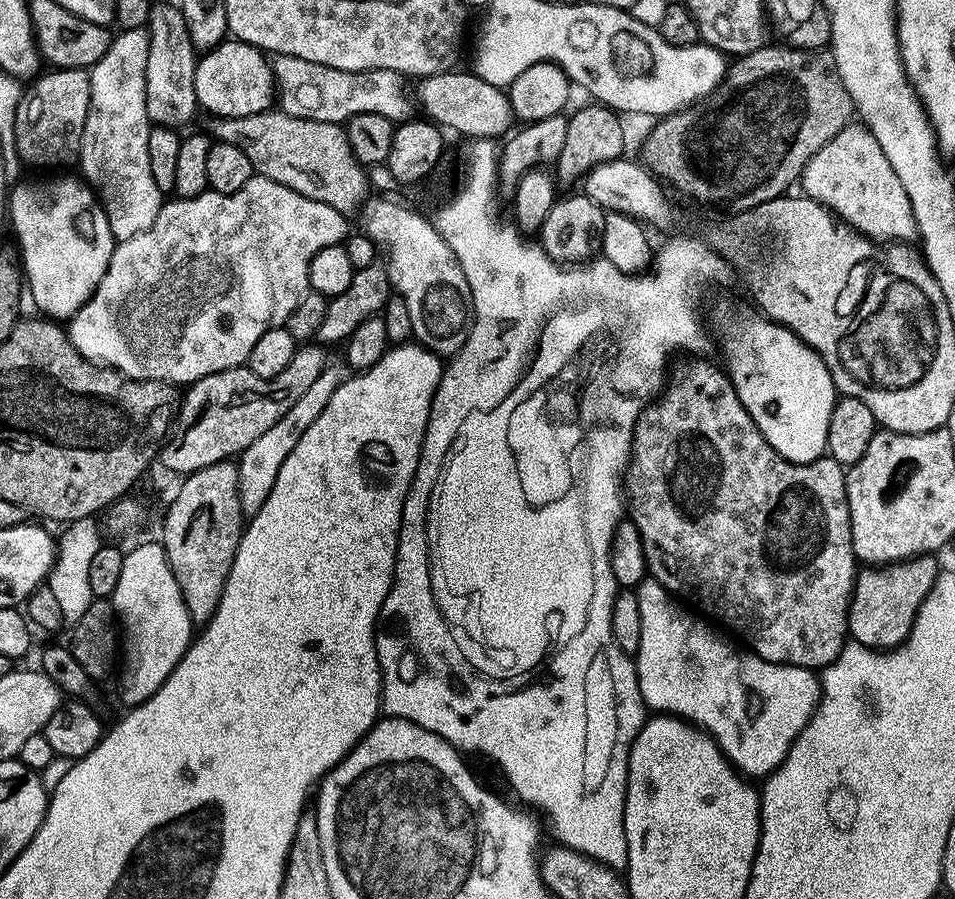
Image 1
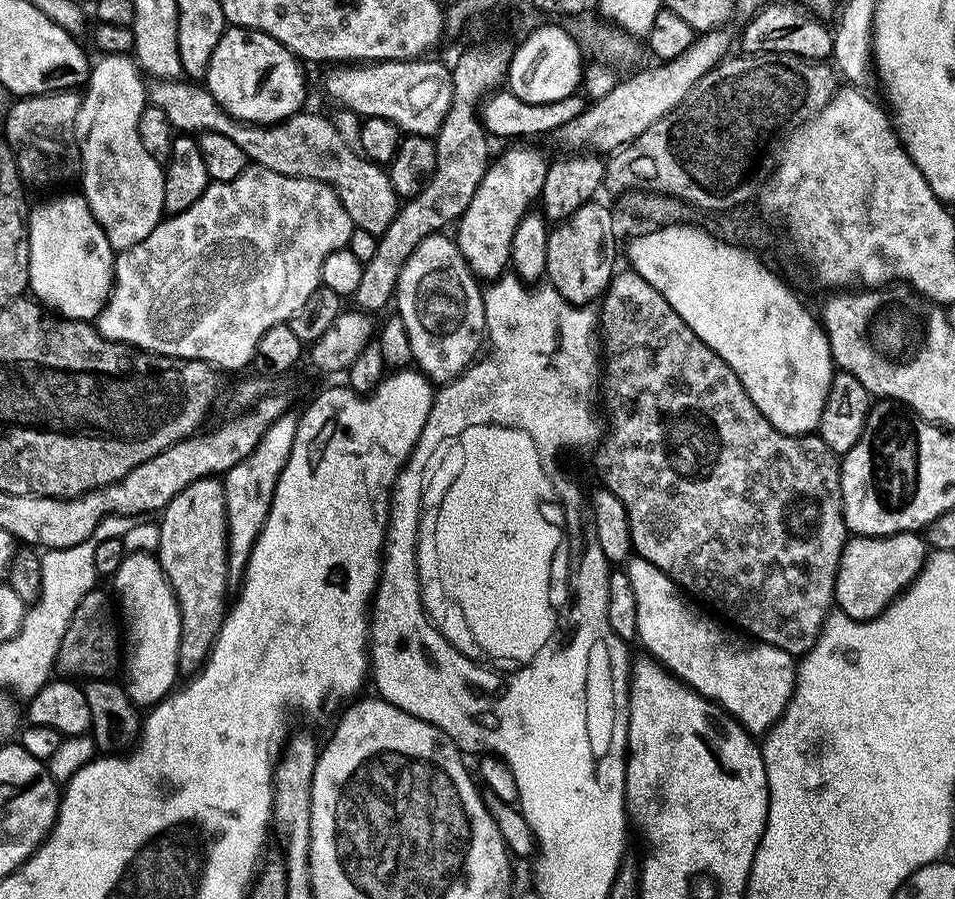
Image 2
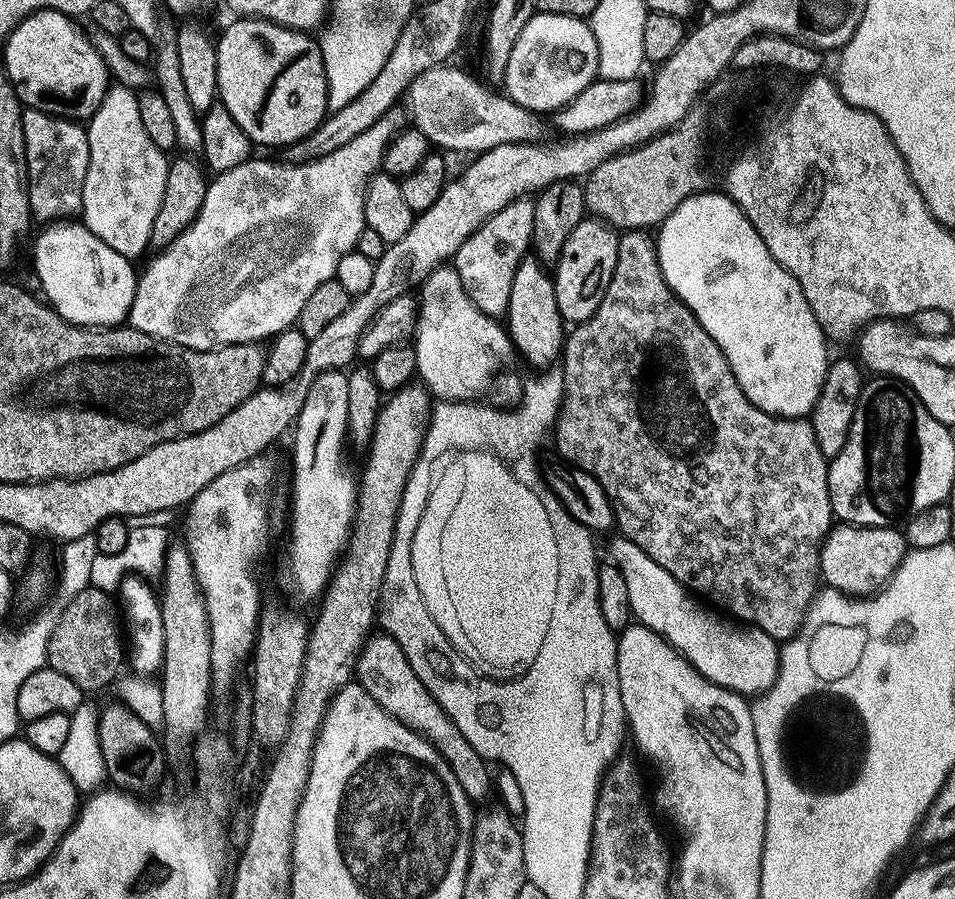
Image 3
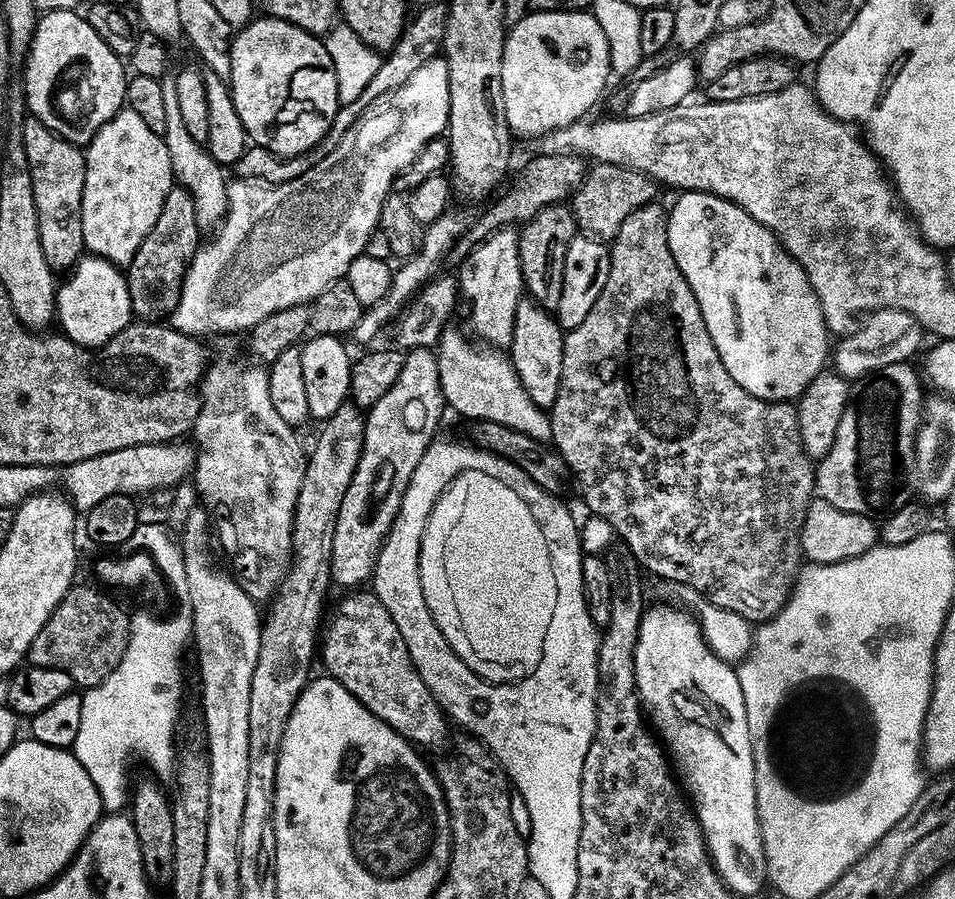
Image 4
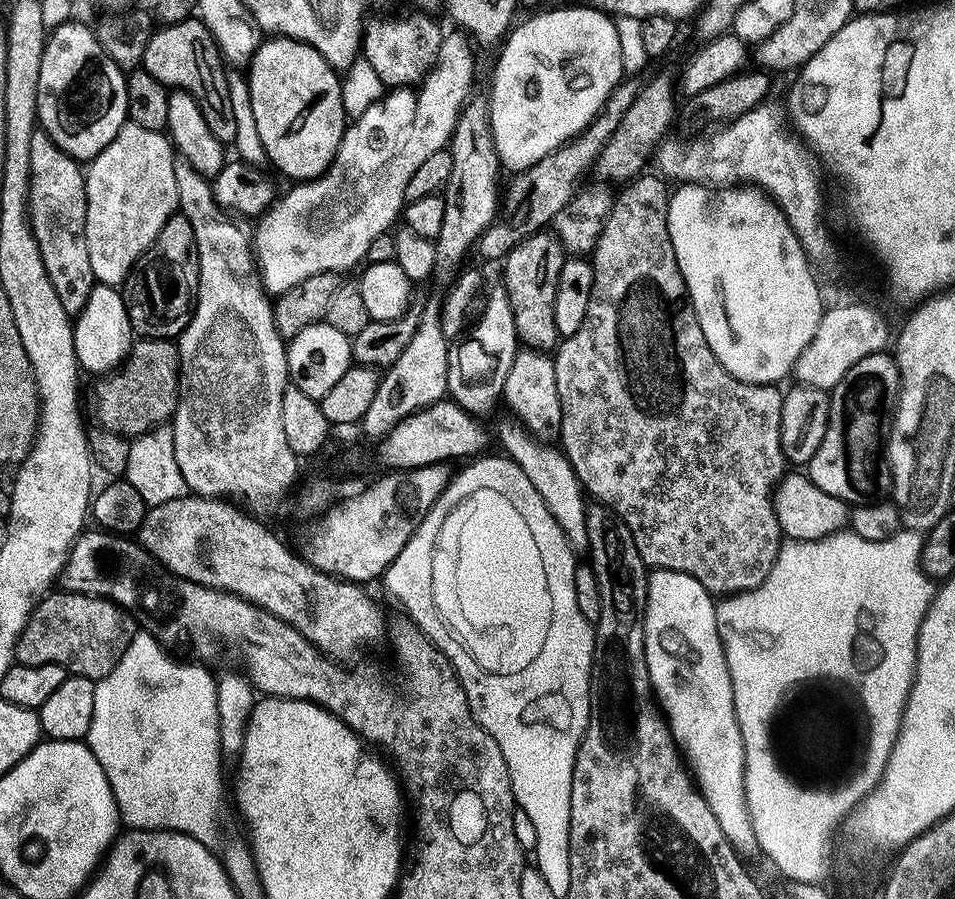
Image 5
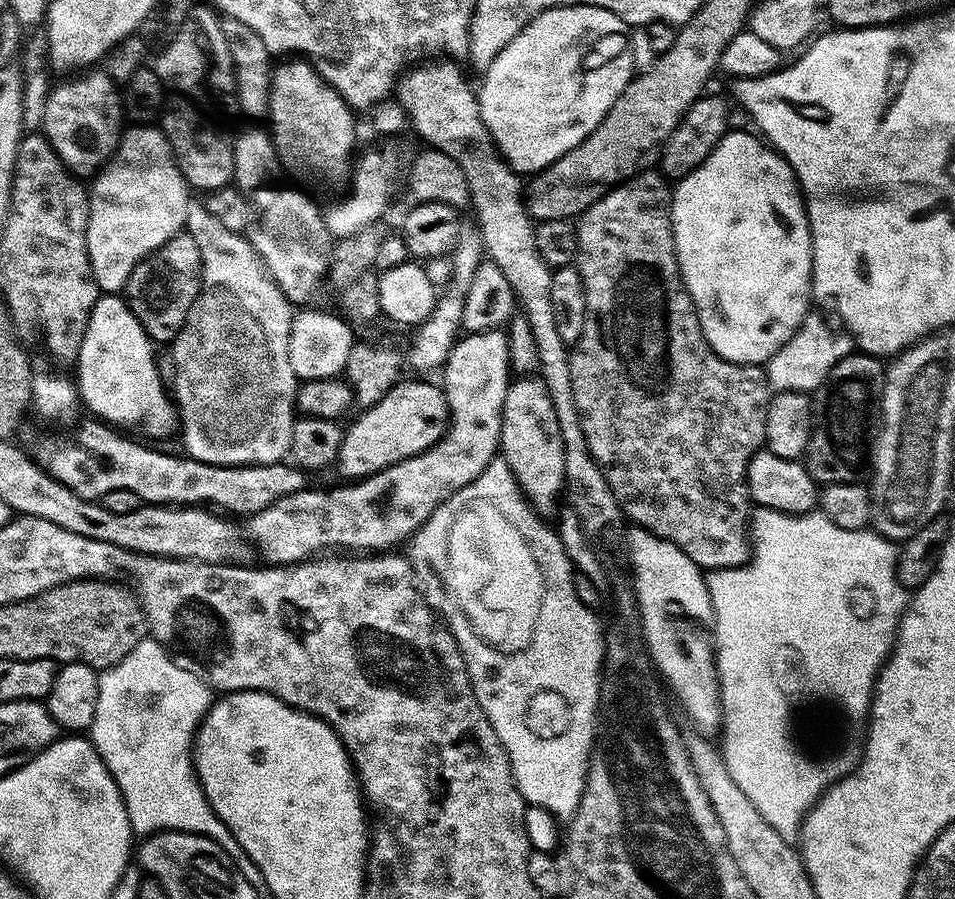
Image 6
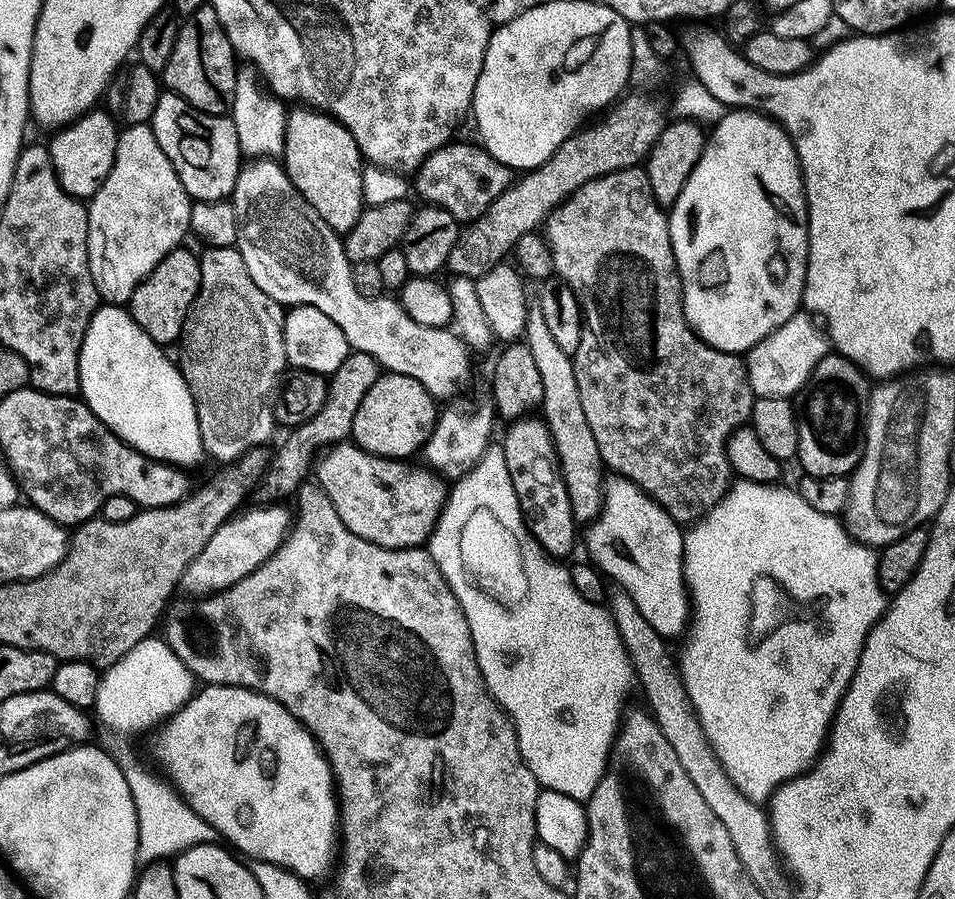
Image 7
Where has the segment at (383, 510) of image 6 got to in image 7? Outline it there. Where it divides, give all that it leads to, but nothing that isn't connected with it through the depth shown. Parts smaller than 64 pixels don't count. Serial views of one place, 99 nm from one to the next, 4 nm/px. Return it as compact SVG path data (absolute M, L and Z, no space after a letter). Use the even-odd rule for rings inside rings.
M456 398L447 405L448 408L439 413L436 418L436 429L424 443L422 456L425 456L427 467L435 470L441 477L455 482L464 473L473 468L482 458L484 451L493 443L492 420L494 421L494 408L487 399L475 404L472 400ZM268 502L256 507L260 508L252 508L249 512L241 511L218 526L218 530L214 530L214 538L202 546L202 554L198 554L198 558L194 558L194 562L190 562L184 572L183 591L188 591L195 598L207 598L215 596L217 592L225 592L276 553L288 534L294 519L293 513L287 512L285 505L280 502Z

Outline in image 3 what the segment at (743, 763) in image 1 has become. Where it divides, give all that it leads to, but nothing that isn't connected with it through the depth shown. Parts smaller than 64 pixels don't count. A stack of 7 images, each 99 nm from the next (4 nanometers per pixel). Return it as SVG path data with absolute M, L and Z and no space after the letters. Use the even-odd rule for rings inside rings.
M619 534L612 538L608 544L608 552L612 555L609 557L611 563L620 565L622 578L626 578L632 615L639 623L663 636L671 648L687 658L698 674L740 696L755 698L776 681L781 650L777 640L770 638L770 634L761 628L741 626L719 615L711 616L707 612L709 609L698 602L683 584L679 584L670 570L662 570L662 566L642 550L642 546L634 546L634 542Z

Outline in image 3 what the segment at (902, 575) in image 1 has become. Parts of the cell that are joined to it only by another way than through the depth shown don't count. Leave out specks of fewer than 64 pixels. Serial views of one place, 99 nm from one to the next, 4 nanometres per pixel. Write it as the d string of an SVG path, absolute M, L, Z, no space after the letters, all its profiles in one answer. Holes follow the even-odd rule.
M837 523L828 531L828 537L820 548L820 578L827 587L841 592L844 596L867 598L875 596L890 577L896 572L896 567L903 562L906 555L906 541L899 527L858 528L855 524Z

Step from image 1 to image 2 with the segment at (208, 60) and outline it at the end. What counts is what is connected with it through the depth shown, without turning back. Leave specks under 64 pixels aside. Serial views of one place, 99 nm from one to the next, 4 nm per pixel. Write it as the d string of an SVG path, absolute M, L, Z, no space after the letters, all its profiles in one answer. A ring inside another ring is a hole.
M225 27L218 46L214 46L214 54L210 58L206 87L217 102L236 120L248 124L276 125L299 113L305 106L304 99L308 96L308 80L304 77L305 65L299 56L282 46L270 34L262 34L249 28Z

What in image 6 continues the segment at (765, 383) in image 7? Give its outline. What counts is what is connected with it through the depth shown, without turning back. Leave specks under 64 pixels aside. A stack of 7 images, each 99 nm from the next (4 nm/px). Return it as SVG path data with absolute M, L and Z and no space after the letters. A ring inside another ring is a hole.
M816 310L809 311L798 330L768 360L766 375L769 388L776 392L803 392L811 394L834 370L842 358L853 355L854 341L847 331L835 332Z

